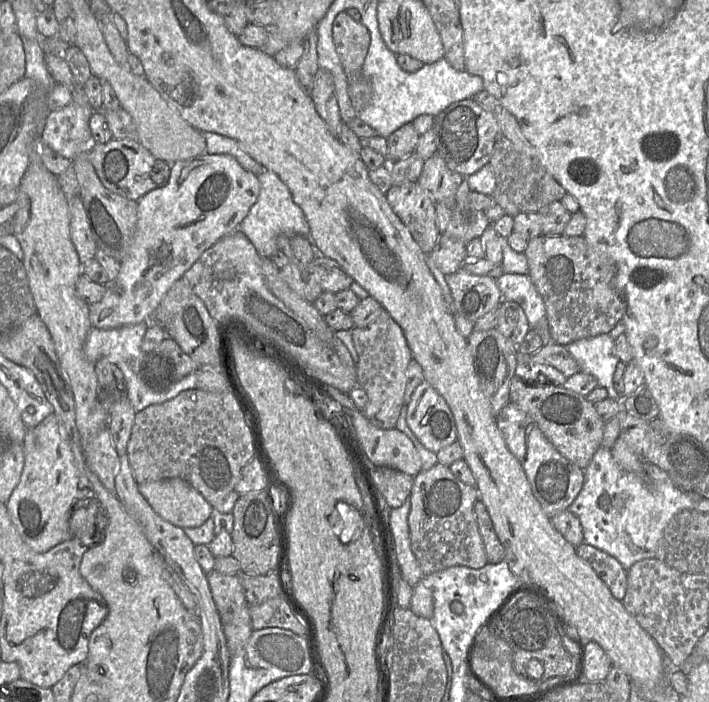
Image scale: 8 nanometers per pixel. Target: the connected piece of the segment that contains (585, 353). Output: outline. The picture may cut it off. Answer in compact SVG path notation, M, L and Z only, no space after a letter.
M609 334L583 338L565 346L575 358L580 372L594 376L599 386L608 391L608 397L621 401L613 386L613 376L620 361L614 350L614 339Z

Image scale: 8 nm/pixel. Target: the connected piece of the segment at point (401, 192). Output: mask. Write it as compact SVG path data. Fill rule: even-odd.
M418 182L392 185L386 198L425 254L430 254L440 236L436 204Z

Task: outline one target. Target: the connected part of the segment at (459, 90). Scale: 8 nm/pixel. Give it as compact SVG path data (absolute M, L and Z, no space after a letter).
M360 20L370 33L370 45L361 67L361 75L367 78L373 87L370 103L357 114L364 123L371 126L377 135L388 138L394 131L407 123L412 123L422 114L438 115L450 104L474 97L484 90L483 79L466 70L454 69L445 57L423 66L416 72L406 72L398 64L396 54L382 39L379 26Z

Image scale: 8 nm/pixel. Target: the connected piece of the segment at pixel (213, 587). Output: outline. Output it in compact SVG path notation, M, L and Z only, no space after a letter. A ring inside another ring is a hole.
M217 570L206 573L211 594L219 613L230 655L241 651L253 628L240 575L225 575Z

